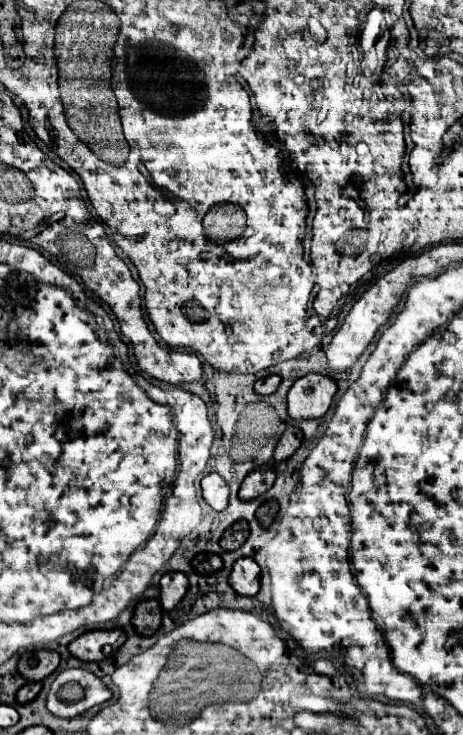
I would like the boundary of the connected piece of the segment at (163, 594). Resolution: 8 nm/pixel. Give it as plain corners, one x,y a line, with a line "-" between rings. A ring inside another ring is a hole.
168,572
160,580
160,606
170,612
184,598
188,590
188,578
180,572

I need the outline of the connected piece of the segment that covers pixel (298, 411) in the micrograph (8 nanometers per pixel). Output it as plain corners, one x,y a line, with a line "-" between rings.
306,374
294,382
288,390
288,416
292,420
312,420
328,412
332,396
336,392
336,382
320,376

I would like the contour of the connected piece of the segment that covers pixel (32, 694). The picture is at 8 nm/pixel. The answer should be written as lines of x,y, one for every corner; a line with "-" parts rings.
26,682
26,684
18,690
16,700
18,700
20,704
28,704
28,702
32,702
32,700
36,698
36,694
40,692
40,688
42,688
42,682

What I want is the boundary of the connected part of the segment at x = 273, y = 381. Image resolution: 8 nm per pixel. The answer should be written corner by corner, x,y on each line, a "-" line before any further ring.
266,376
266,378
260,378
260,380
256,380
256,384
254,384
254,392
256,394
260,394
260,396
270,396
270,394
274,394
276,390
278,390
278,384
280,384
280,376

